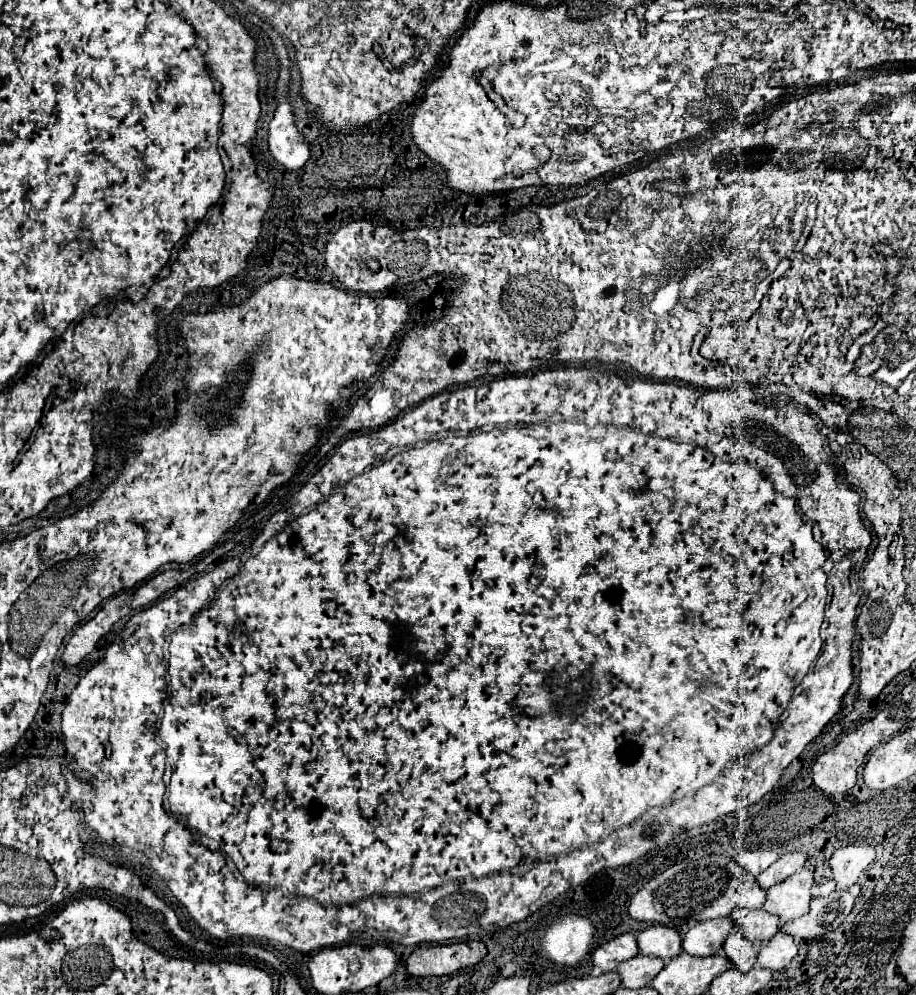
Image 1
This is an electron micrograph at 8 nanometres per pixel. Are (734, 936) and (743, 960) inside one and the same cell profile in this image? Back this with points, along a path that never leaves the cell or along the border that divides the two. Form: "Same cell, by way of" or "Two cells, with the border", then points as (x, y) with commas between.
Same cell, by way of (744, 947)

